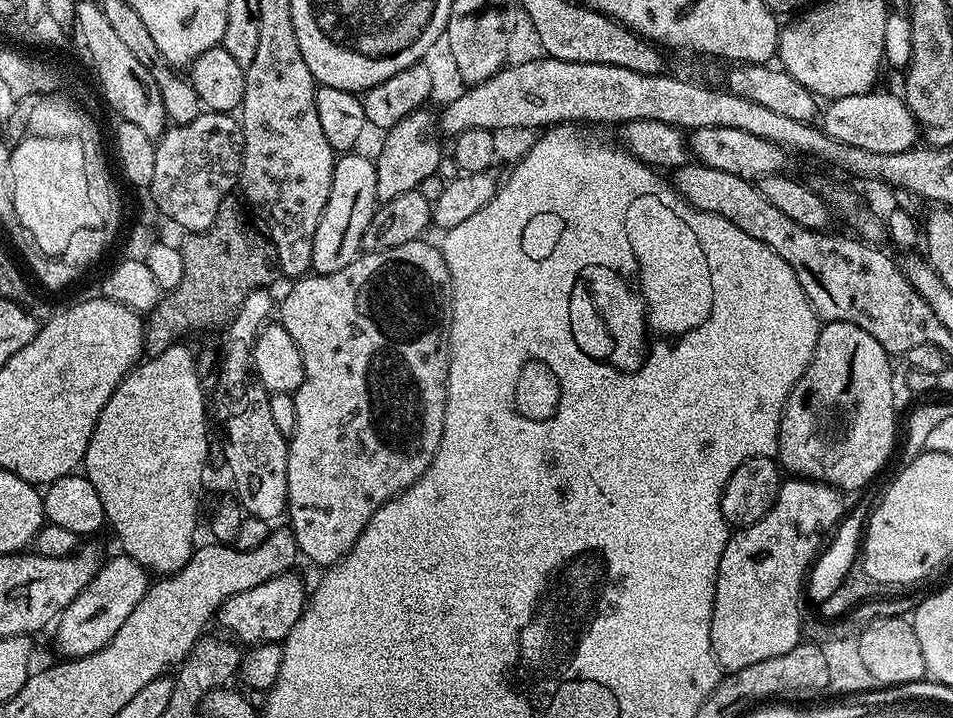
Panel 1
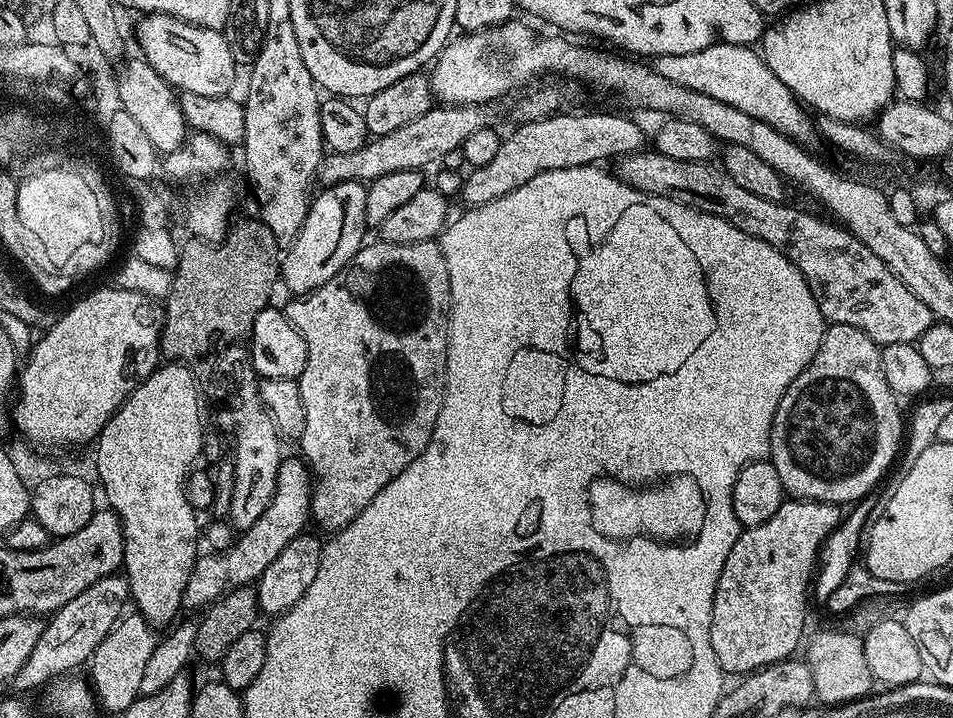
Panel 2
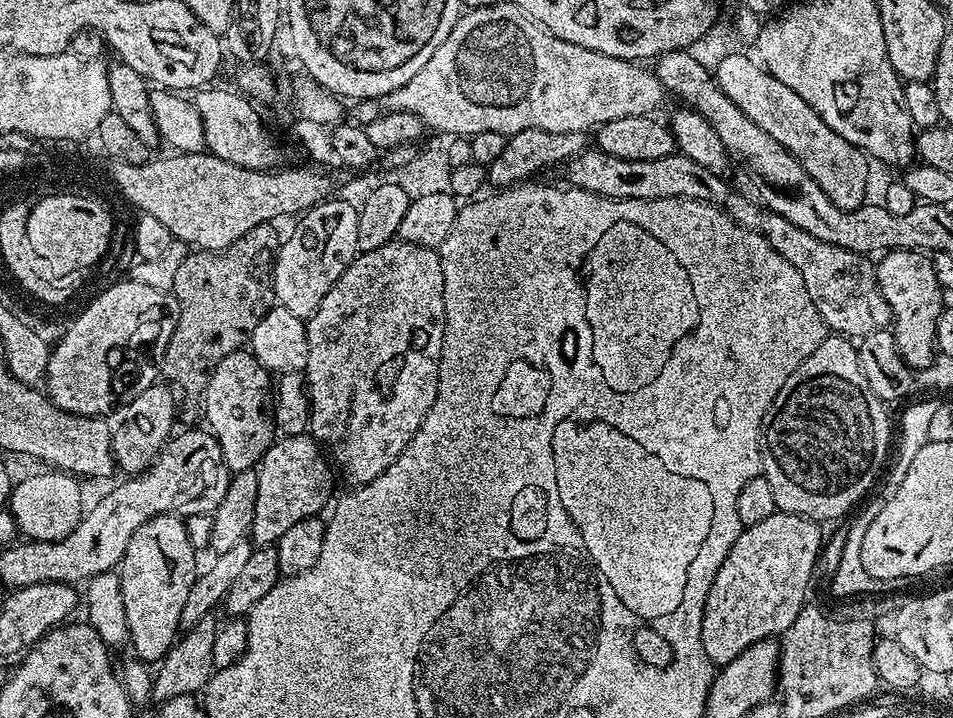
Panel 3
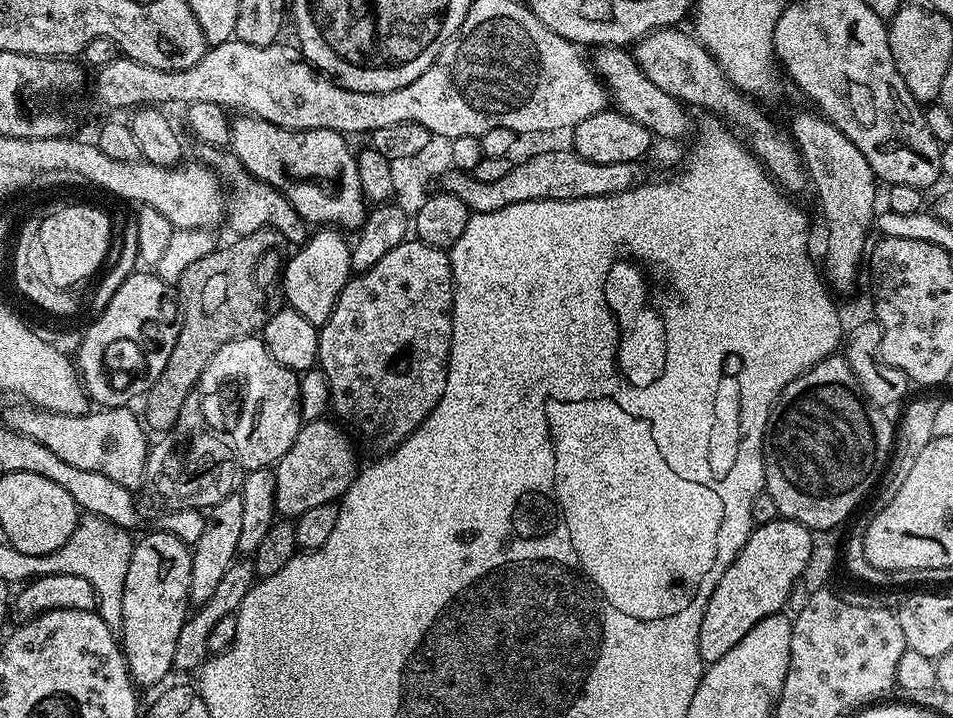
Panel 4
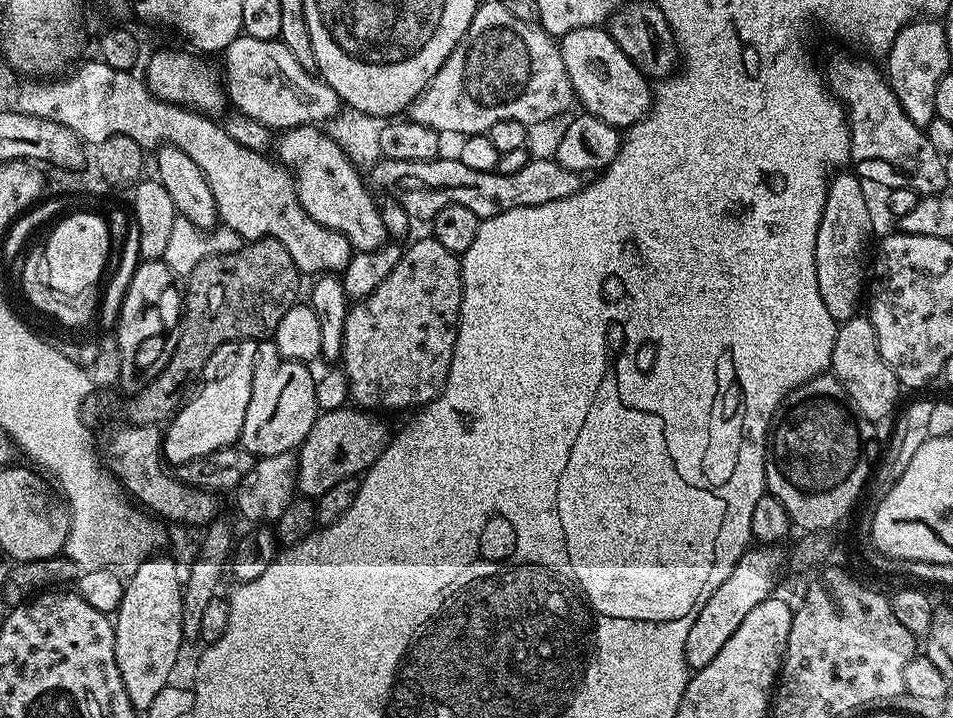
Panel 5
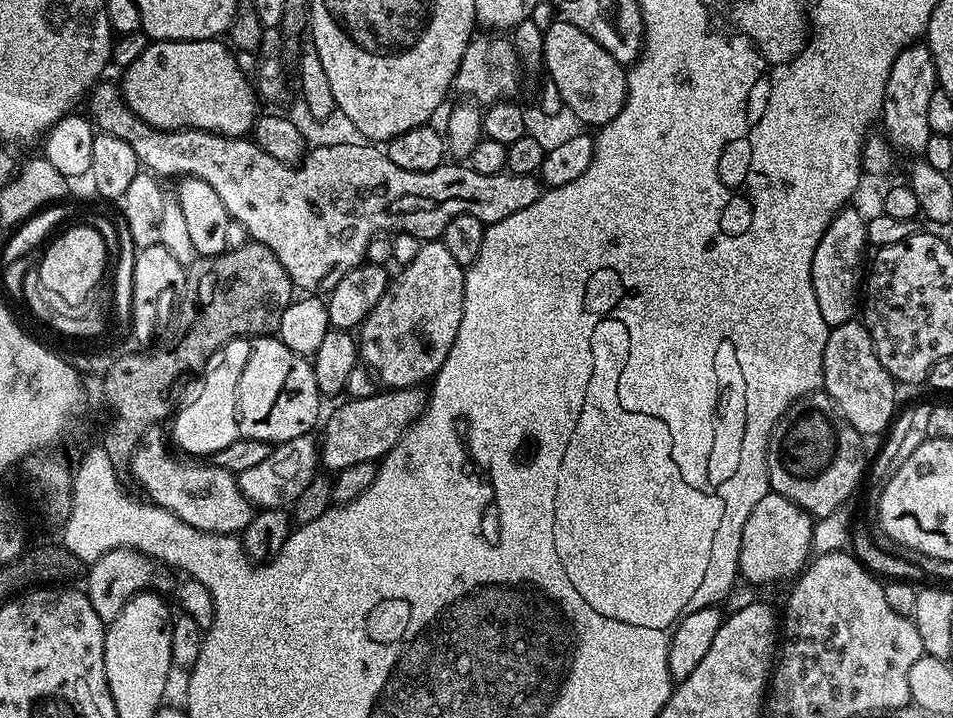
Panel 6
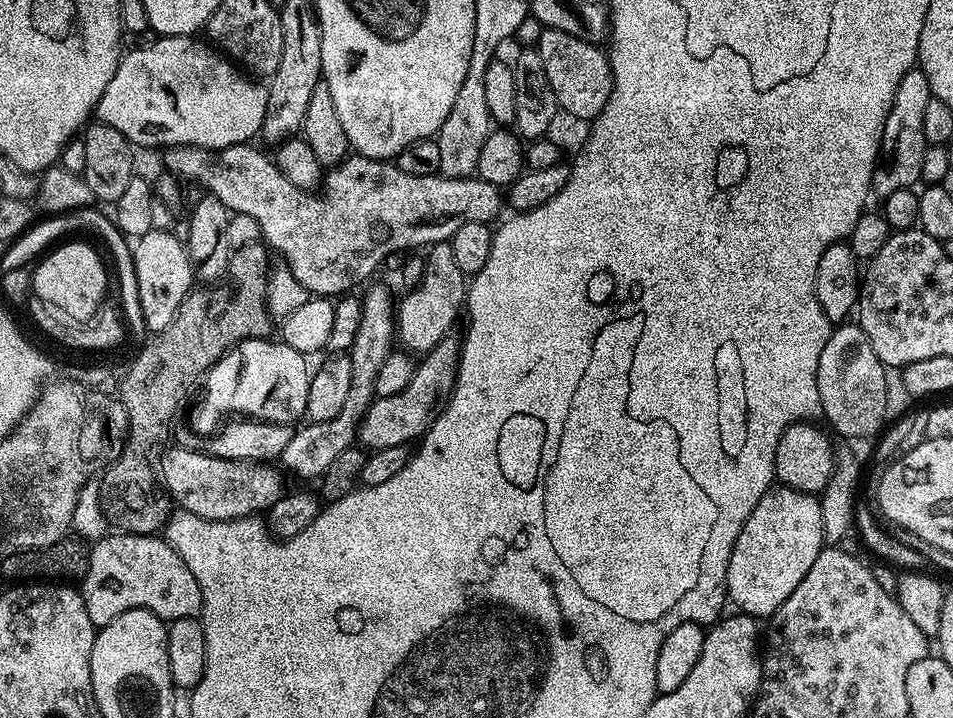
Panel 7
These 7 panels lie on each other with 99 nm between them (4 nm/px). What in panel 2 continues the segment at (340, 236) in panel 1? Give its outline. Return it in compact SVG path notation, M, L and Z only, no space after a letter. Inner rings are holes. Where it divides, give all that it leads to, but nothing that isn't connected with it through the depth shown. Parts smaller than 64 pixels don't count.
M354 180L335 184L329 188L317 191L313 195L312 204L306 214L306 222L302 222L302 230L298 230L294 242L282 256L283 287L288 287L292 294L313 292L318 290L318 286L330 282L330 278L334 278L334 274L338 274L351 262L354 254L358 254L358 250L366 240L364 232L366 233L366 225L368 223L366 218L367 193L367 187L361 181Z

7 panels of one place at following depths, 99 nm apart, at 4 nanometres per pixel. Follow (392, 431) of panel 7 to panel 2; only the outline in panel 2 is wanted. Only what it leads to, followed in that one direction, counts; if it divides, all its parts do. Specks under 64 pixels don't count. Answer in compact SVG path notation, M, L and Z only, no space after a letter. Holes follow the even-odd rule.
M281 459L278 466L278 478L274 482L274 494L266 510L262 510L262 518L254 522L254 526L243 529L232 548L223 554L197 555L196 565L188 579L184 591L183 607L203 609L218 597L229 591L230 586L248 586L259 581L260 575L286 550L286 545L305 531L310 524L312 514L312 473L303 459Z

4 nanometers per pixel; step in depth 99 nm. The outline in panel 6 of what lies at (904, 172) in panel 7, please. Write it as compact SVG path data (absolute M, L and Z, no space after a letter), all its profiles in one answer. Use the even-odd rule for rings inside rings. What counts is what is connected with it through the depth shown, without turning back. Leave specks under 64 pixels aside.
M913 42L909 48L902 50L902 54L898 54L898 58L894 58L894 66L890 66L890 78L886 82L882 125L884 124L884 132L888 135L887 143L897 153L922 154L926 150L926 142L930 142L933 135L930 121L926 119L928 104L937 87L934 58L927 43Z

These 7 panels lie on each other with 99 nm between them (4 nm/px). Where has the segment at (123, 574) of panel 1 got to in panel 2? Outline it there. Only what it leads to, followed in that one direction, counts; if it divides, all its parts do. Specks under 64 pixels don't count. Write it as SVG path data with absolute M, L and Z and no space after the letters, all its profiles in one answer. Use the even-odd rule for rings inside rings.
M120 574L102 578L94 582L94 586L86 586L86 590L78 594L78 598L70 598L66 606L51 613L38 642L34 642L34 650L30 658L26 658L18 674L14 674L10 685L11 691L24 694L20 692L30 692L40 687L43 689L56 677L76 670L79 664L87 665L91 661L98 642L102 642L102 638L110 634L110 630L125 611L124 603L127 605L129 600L128 581Z

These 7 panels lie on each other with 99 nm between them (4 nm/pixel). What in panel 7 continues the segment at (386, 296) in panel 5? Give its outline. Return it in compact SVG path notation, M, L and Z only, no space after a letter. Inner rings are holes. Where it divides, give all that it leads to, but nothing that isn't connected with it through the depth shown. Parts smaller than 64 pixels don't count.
M451 243L431 245L424 261L424 273L415 288L407 293L408 300L396 304L396 335L409 353L423 354L434 350L442 338L453 331L456 319L461 319L466 304L466 277L458 270Z

